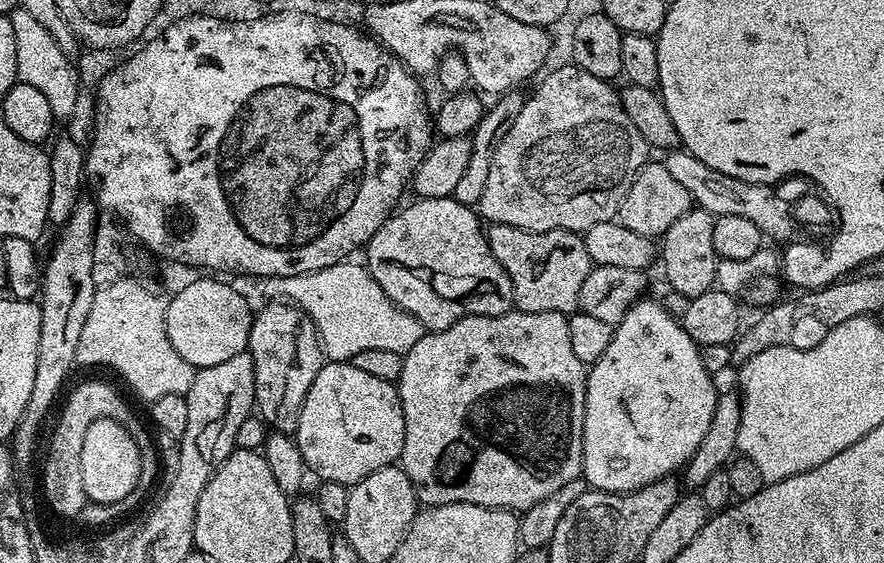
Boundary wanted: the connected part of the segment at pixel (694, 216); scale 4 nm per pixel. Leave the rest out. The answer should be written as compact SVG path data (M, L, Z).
M693 208L678 218L660 240L660 264L664 266L667 287L692 299L712 290L716 282L718 257L713 244L715 217L701 208Z

